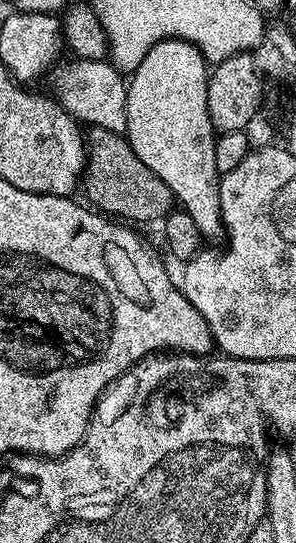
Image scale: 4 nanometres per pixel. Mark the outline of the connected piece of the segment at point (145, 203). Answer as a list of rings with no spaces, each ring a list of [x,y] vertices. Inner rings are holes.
[[[88,127],[85,132],[87,163],[81,173],[81,192],[87,195],[86,203],[92,209],[120,221],[158,220],[162,221],[173,208],[173,197],[169,186],[145,166],[133,154],[126,135]],[[120,216],[120,217],[119,217]],[[131,219],[131,220],[127,220]]]

